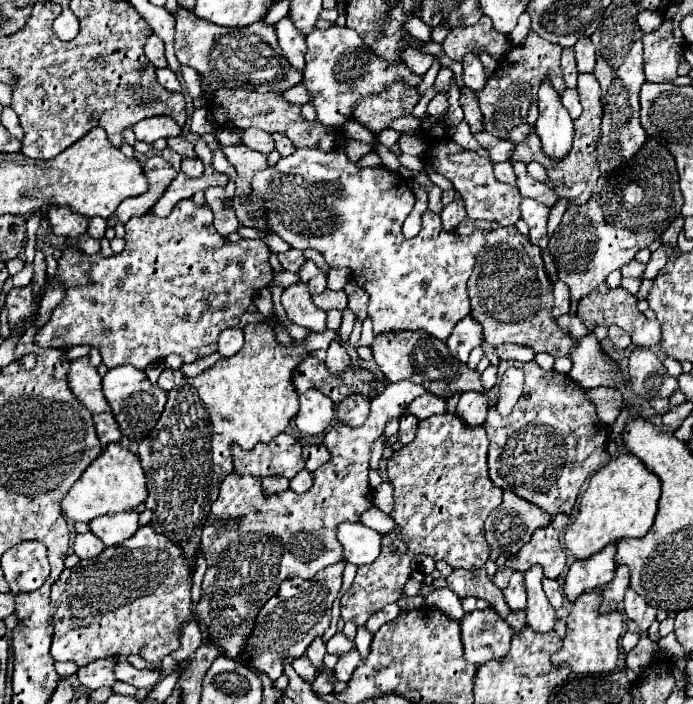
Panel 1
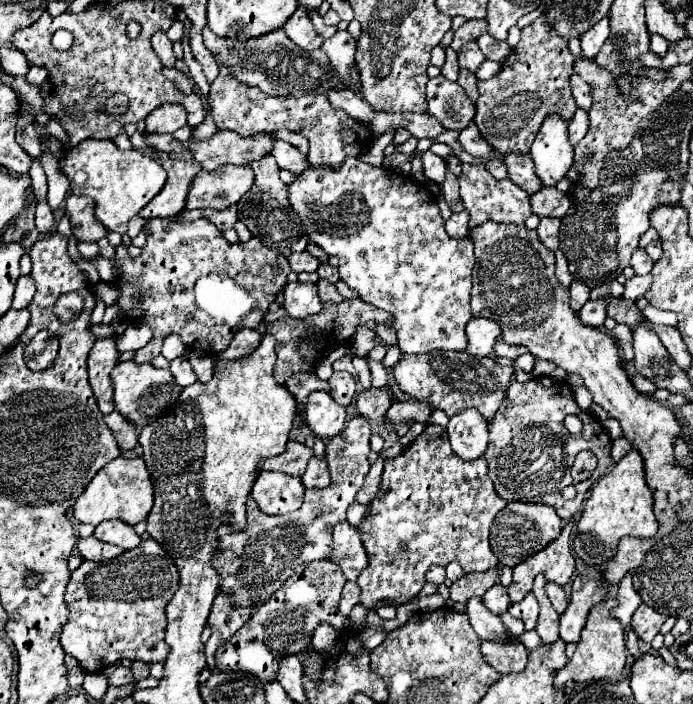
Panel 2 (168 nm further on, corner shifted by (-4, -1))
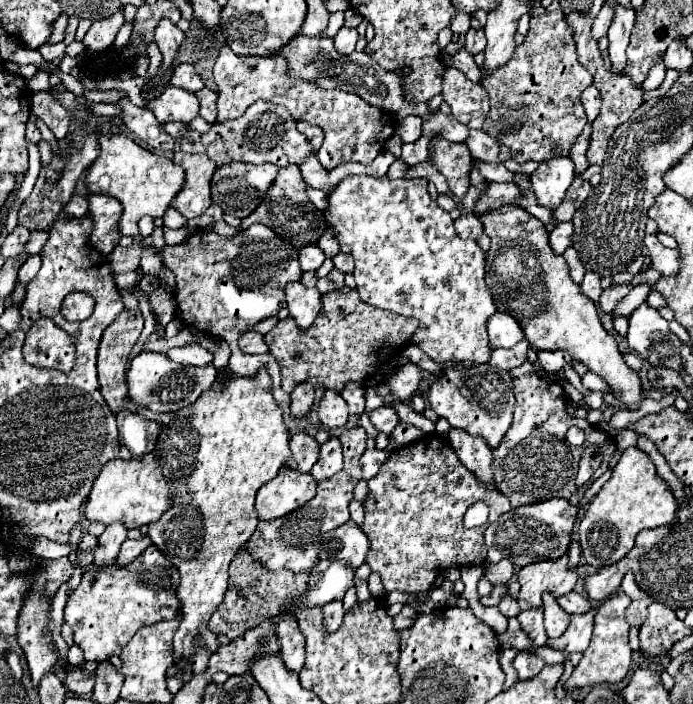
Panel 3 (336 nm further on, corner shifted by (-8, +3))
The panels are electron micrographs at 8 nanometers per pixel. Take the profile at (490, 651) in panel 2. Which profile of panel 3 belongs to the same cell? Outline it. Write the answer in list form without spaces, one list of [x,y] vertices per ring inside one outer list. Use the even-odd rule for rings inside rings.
[[[520,651],[514,661],[512,661],[516,673],[518,673],[518,679],[532,679],[536,673],[540,673],[540,669],[546,665],[540,657],[536,657],[534,653],[528,653],[528,651]]]

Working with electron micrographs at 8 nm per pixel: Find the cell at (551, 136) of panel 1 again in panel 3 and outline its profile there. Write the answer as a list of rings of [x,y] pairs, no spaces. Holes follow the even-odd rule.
[[[556,155],[538,165],[538,169],[530,175],[534,195],[538,203],[552,209],[560,205],[566,189],[574,181],[574,165],[568,155]]]

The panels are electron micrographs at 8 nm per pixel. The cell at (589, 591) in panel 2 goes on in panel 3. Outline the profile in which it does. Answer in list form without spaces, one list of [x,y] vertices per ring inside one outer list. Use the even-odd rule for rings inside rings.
[[[592,607],[586,613],[578,613],[572,615],[572,621],[568,625],[568,629],[558,637],[558,639],[550,639],[546,645],[552,649],[564,649],[564,651],[584,651],[590,643],[592,637],[592,625],[594,625],[594,615],[596,615],[598,607]]]

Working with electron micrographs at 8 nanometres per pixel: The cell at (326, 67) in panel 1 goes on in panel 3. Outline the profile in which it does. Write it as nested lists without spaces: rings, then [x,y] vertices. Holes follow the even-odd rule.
[[[342,27],[336,37],[334,37],[334,47],[338,53],[342,55],[350,55],[356,47],[356,41],[358,41],[358,31],[356,29],[348,29],[348,27]]]

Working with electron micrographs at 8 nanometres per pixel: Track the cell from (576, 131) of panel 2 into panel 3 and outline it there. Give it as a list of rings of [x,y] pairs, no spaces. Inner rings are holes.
[[[586,123],[584,131],[580,133],[580,137],[576,139],[576,143],[574,143],[574,145],[572,145],[572,149],[570,149],[570,159],[572,159],[572,161],[574,161],[574,165],[576,165],[576,175],[578,175],[578,173],[582,173],[582,171],[588,167],[588,163],[586,163],[586,149],[588,149],[590,131],[592,131],[592,125],[590,125],[590,123]]]

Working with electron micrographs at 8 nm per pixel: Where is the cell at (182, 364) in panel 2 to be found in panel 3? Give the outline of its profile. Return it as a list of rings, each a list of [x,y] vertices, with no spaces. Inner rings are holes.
[[[188,343],[188,345],[184,345],[184,347],[170,349],[170,351],[168,351],[168,357],[170,357],[172,361],[178,361],[180,365],[194,365],[194,367],[212,363],[212,355],[210,355],[204,347],[200,347],[198,343]]]

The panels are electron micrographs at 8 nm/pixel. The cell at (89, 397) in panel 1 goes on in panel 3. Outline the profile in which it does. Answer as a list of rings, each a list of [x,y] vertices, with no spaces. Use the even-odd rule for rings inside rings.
[[[124,311],[102,333],[100,347],[98,347],[98,383],[100,383],[100,389],[102,389],[102,397],[106,399],[106,403],[112,411],[118,411],[126,401],[128,389],[124,385],[124,371],[128,369],[128,355],[130,355],[134,343],[138,341],[138,337],[142,333],[142,327],[144,327],[144,319],[142,319],[140,311],[138,313]]]

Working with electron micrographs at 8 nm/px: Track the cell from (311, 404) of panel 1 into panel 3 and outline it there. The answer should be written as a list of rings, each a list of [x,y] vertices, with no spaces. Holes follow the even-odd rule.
[[[326,391],[320,401],[318,413],[320,413],[320,423],[326,429],[336,429],[336,427],[342,427],[348,419],[348,405],[340,393]]]

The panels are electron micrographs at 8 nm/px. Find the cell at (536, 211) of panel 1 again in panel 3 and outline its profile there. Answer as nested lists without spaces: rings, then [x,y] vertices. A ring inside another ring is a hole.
[[[556,223],[550,233],[550,247],[562,255],[572,245],[572,223]]]

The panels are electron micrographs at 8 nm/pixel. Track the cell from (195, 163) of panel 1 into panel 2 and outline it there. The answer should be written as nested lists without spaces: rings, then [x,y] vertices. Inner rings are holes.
[[[218,131],[208,141],[194,141],[190,149],[194,153],[194,161],[198,161],[202,169],[214,171],[228,163],[250,165],[252,161],[262,159],[272,151],[274,141],[276,139],[270,133],[240,137],[232,131]]]

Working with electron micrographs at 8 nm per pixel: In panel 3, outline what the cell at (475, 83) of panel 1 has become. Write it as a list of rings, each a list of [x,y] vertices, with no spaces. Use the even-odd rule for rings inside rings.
[[[470,29],[466,33],[466,43],[464,43],[464,49],[470,53],[470,55],[476,55],[476,53],[482,53],[486,47],[486,37],[484,37],[484,29]]]

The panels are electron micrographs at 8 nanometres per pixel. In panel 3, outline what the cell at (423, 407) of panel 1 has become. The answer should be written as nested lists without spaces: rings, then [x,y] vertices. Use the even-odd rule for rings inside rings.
[[[382,405],[370,413],[370,421],[378,431],[390,435],[400,419],[398,419],[398,413],[392,409],[392,405]]]

